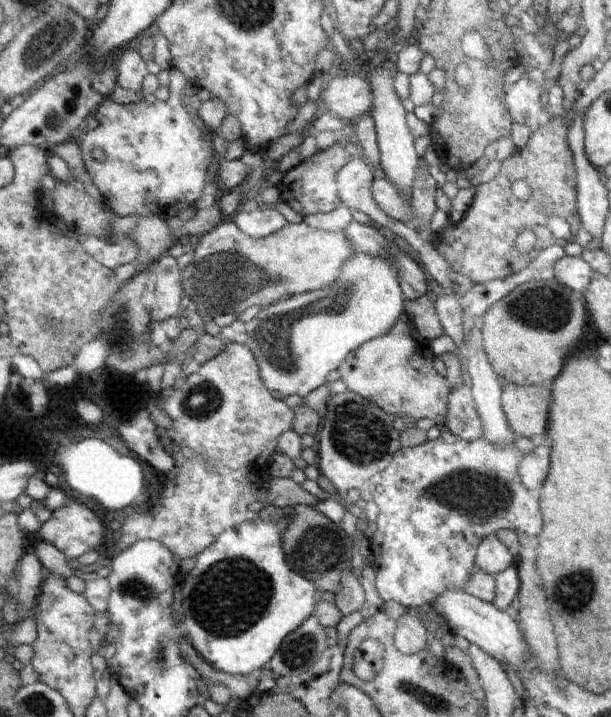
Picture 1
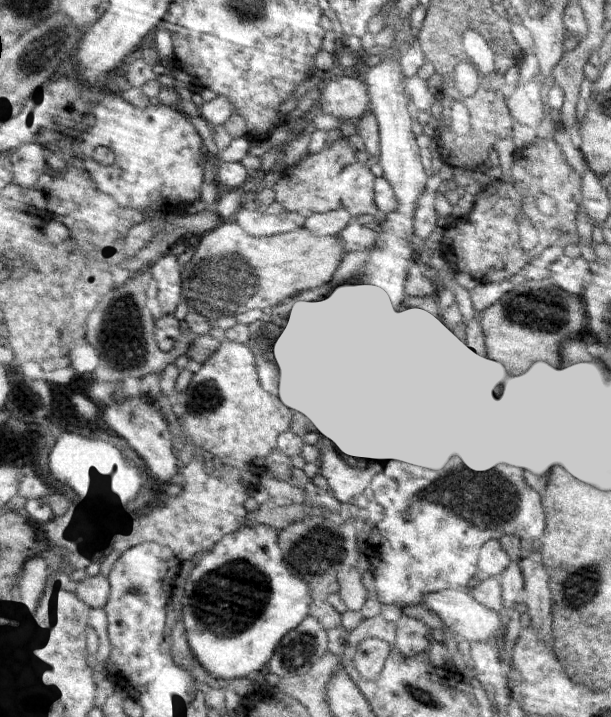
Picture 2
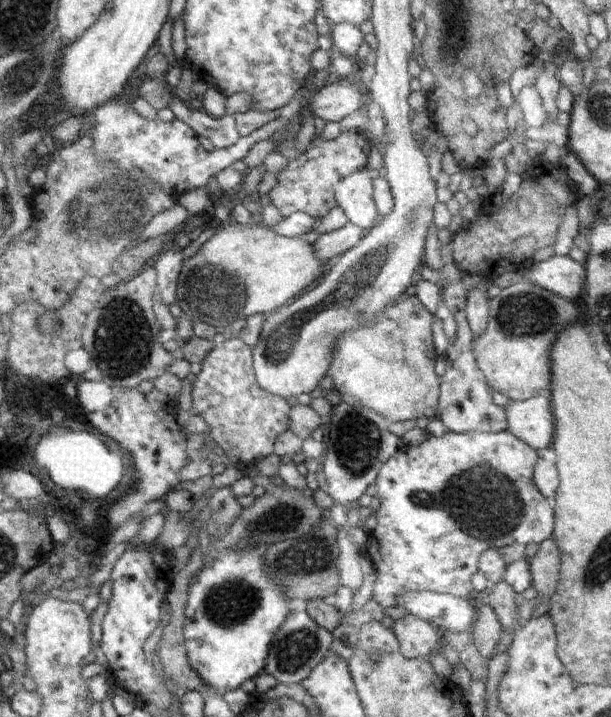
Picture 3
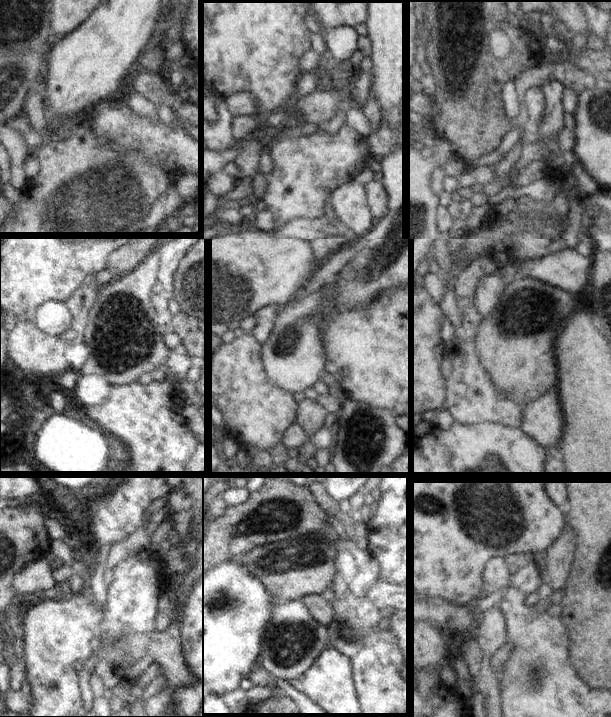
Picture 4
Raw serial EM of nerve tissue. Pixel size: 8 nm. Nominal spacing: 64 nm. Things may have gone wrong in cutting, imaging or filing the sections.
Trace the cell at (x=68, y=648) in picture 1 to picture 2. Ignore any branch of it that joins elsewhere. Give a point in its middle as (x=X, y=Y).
(x=59, y=652)

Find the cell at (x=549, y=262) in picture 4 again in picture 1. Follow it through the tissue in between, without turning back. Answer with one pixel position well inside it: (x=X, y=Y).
(x=574, y=274)

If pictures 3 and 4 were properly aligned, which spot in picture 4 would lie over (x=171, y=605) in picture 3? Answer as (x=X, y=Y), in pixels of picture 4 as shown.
(x=169, y=603)

